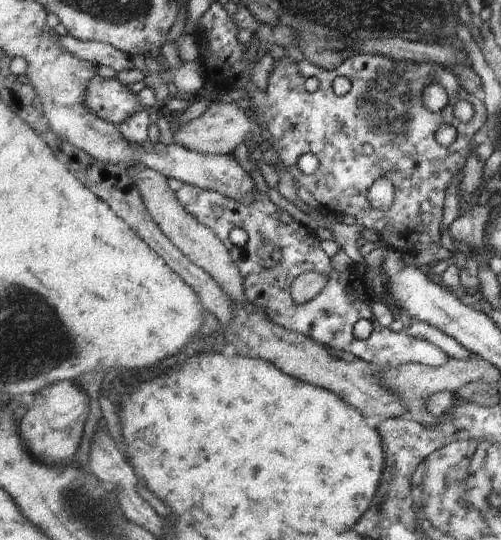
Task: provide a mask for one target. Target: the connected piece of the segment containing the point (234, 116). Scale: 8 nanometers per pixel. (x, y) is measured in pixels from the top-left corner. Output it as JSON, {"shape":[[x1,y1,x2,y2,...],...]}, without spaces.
{"shape":[[213,103,211,107,207,107,207,111,199,119,185,125,185,129,175,133,173,137,177,145,183,145,203,155,233,155,237,145,241,141,249,141,253,131,255,131,255,125,253,125,251,111,239,109,237,103]]}

